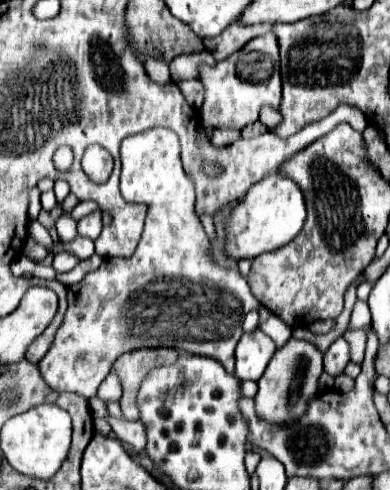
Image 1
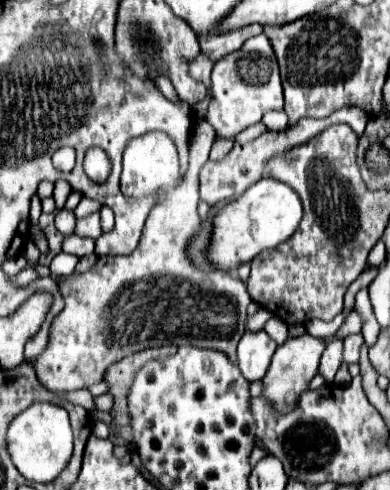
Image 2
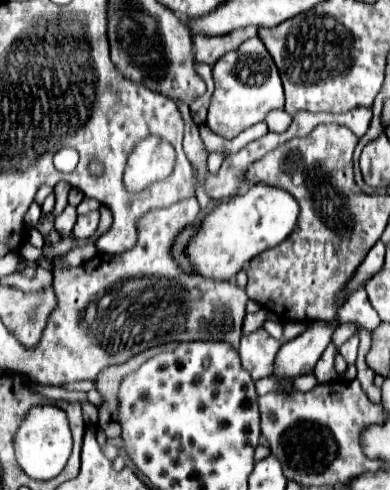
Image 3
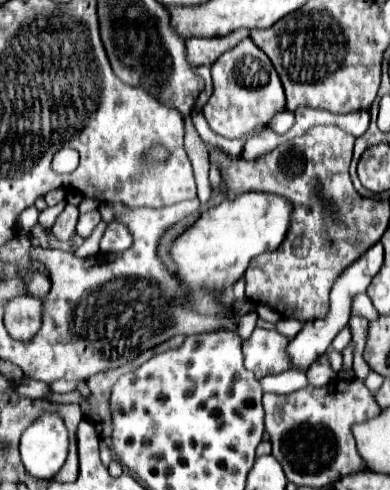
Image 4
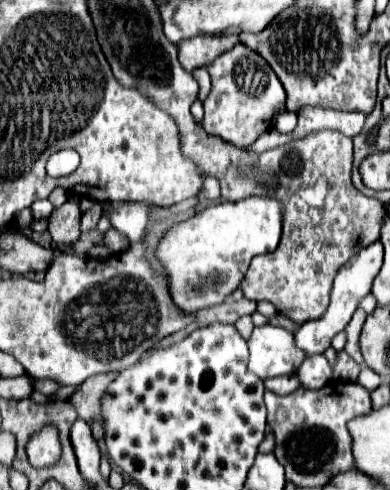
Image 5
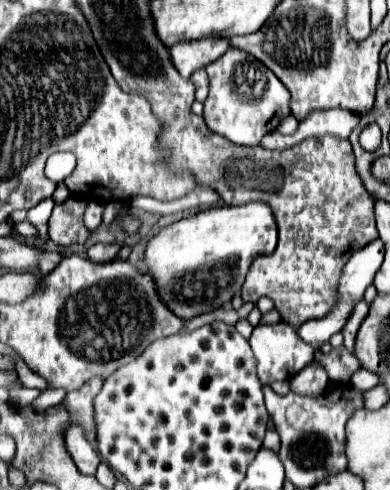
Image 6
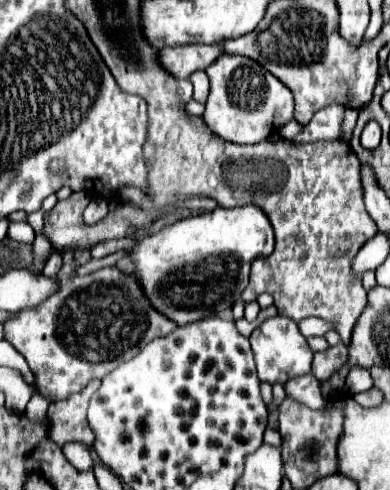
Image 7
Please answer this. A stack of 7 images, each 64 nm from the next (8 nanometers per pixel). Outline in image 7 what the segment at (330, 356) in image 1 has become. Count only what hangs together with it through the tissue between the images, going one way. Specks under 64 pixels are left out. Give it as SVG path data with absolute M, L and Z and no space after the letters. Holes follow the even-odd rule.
M306 374L306 376L288 380L284 384L284 390L286 390L288 398L292 398L316 412L326 410L326 402L320 396L320 382L314 378L314 374Z

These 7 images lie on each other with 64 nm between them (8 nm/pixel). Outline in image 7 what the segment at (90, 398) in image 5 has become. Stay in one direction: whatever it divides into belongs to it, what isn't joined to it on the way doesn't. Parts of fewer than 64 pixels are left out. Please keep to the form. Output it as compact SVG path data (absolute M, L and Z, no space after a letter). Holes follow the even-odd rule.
M90 380L82 392L48 406L48 418L51 421L49 435L60 447L74 441L85 445L93 443L92 440L85 440L84 433L94 435L87 421L87 410L90 396L98 390L98 386L100 380Z

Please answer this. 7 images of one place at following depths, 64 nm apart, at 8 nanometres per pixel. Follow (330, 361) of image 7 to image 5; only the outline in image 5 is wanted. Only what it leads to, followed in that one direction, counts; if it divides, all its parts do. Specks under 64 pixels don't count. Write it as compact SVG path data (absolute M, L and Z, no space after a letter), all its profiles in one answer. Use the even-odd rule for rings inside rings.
M342 350L342 352L338 352L338 360L332 366L332 372L334 372L332 376L334 376L334 380L356 380L360 370L362 368L348 356L348 352Z

